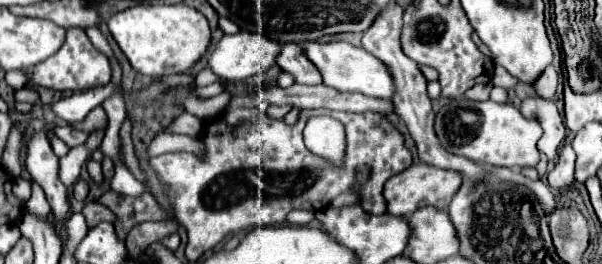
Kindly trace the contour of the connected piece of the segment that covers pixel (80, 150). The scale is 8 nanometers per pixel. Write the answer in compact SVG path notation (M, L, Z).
M104 131L92 133L92 135L86 139L86 143L70 149L68 155L60 159L60 181L62 181L66 187L70 187L70 185L76 183L82 165L84 165L84 163L90 159L90 155L100 147L102 137L104 137Z

